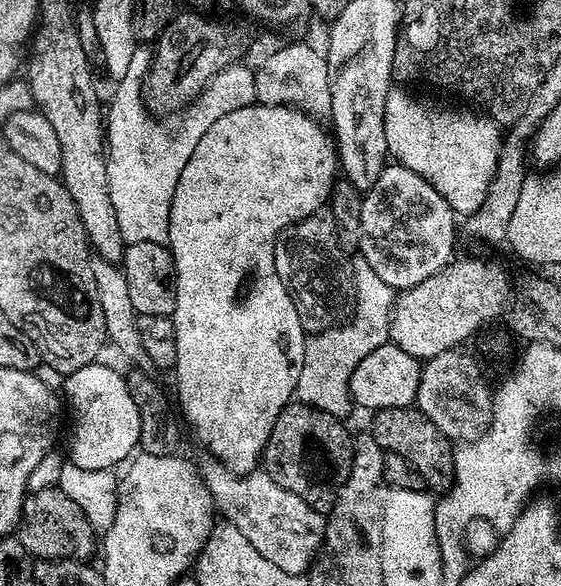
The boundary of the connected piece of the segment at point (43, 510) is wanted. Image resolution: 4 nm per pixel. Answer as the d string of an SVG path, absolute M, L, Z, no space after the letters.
M59 488L38 491L34 496L29 497L22 515L22 522L23 526L18 537L33 559L45 562L61 560L84 562L91 559L88 557L95 550L97 553L97 531L82 512L82 508L78 508L78 504L74 504L74 500L70 500L70 496L66 496Z

